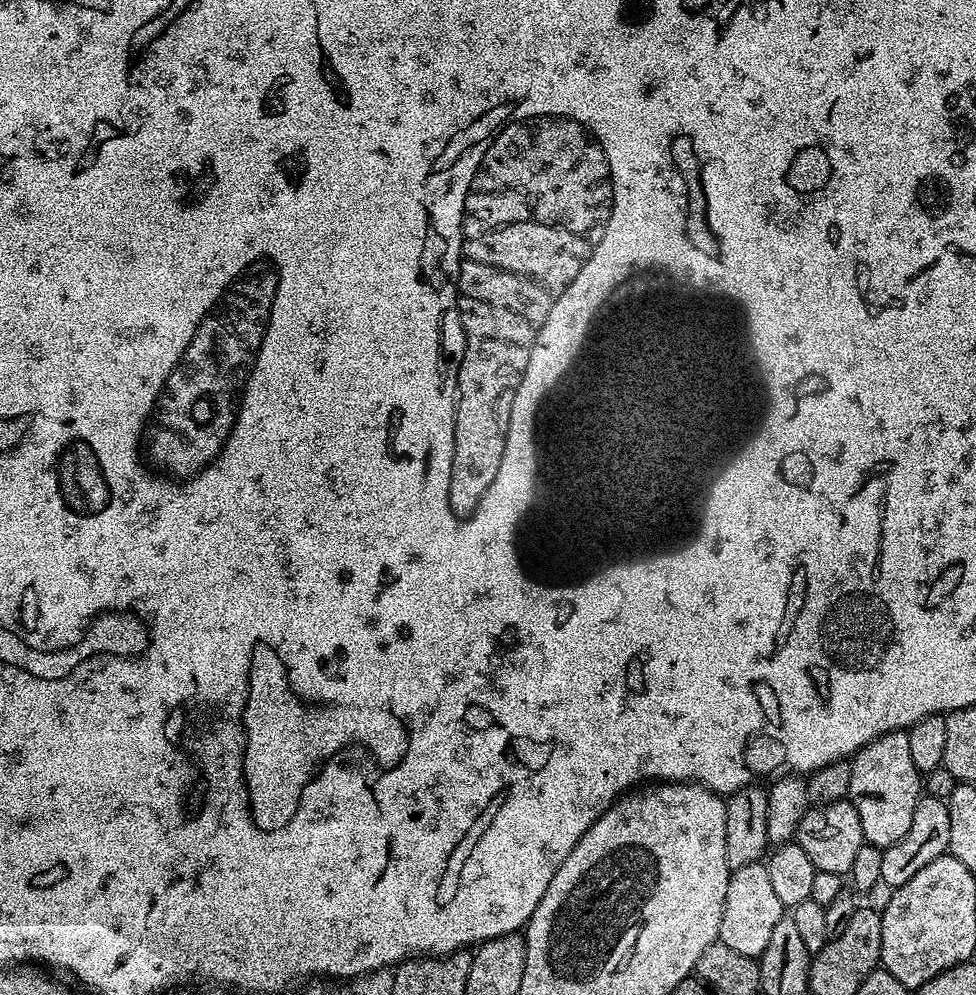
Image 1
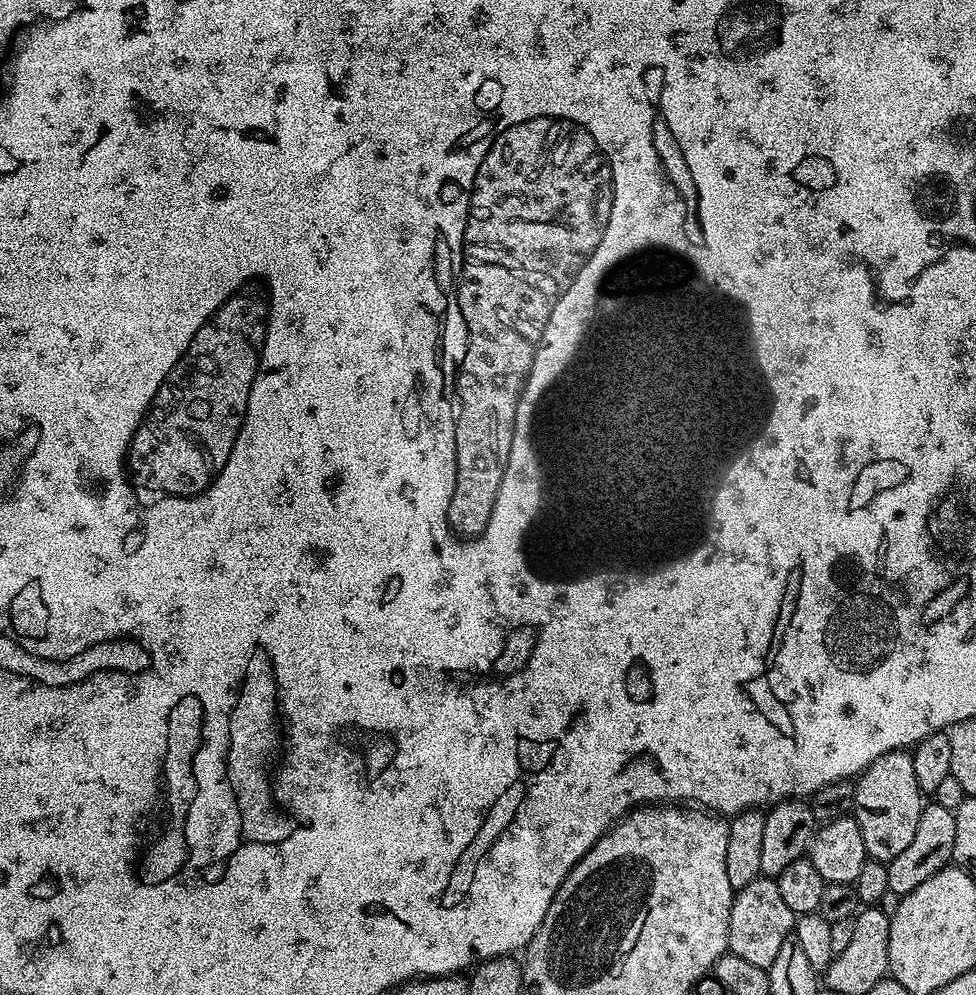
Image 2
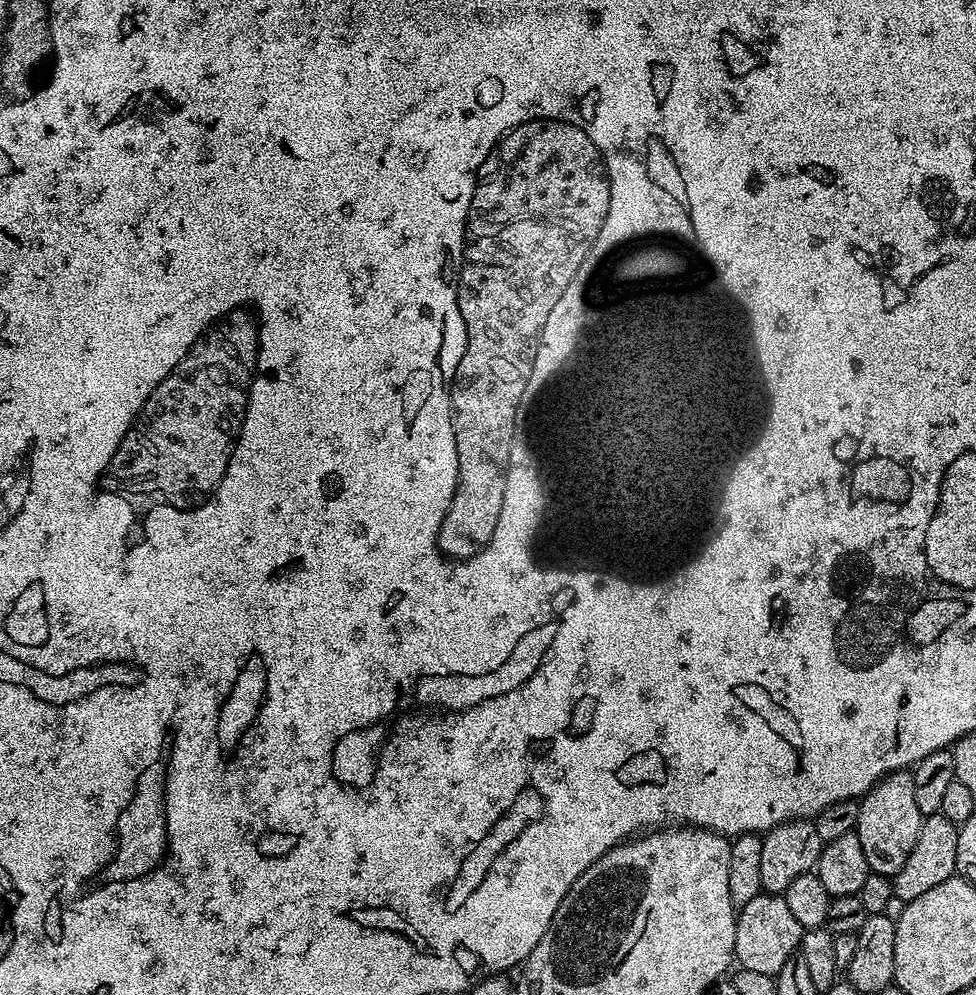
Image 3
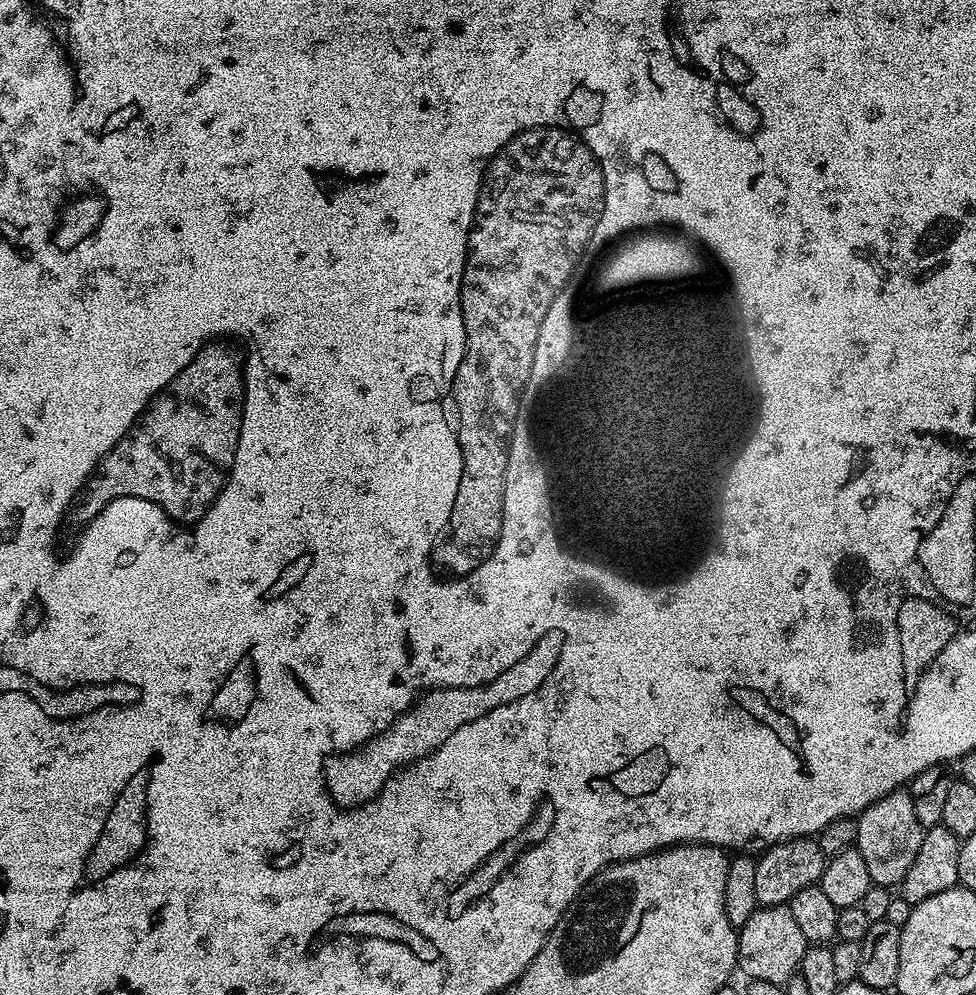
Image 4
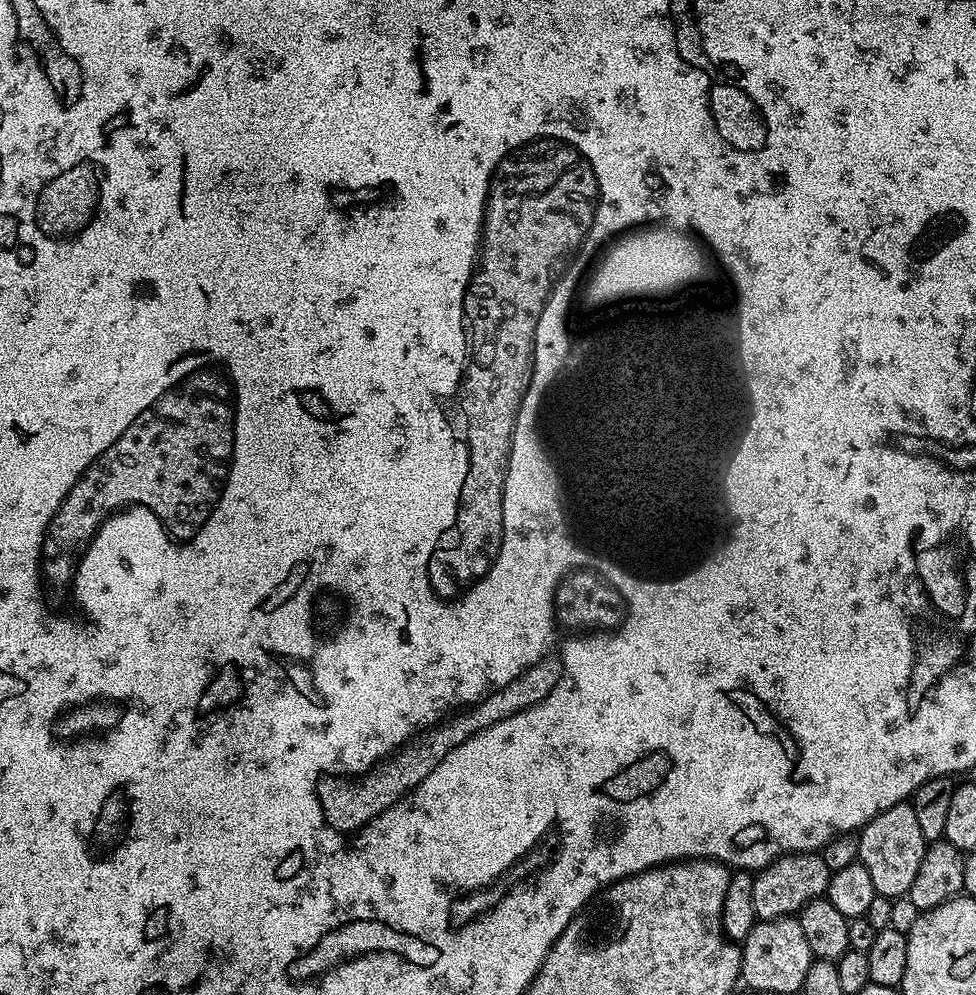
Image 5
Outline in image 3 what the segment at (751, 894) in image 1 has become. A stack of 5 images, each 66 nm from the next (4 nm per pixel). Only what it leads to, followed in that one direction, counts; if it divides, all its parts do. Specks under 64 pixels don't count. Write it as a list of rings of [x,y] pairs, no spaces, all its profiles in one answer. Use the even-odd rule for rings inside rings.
[[[761,891],[760,895],[750,898],[750,902],[739,905],[736,913],[735,963],[740,968],[774,978],[782,966],[797,955],[805,931],[798,918],[790,914],[790,906],[786,906],[783,895]]]

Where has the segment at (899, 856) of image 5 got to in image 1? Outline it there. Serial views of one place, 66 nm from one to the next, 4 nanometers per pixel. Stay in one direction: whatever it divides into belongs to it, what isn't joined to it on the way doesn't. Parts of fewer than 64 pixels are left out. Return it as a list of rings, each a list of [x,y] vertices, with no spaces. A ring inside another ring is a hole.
[[[907,731],[887,732],[860,749],[850,760],[850,790],[847,799],[858,810],[865,841],[881,850],[894,846],[910,830],[914,806],[922,795],[922,773],[916,769],[910,755]]]

